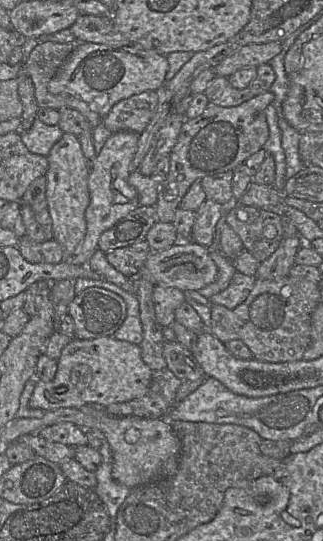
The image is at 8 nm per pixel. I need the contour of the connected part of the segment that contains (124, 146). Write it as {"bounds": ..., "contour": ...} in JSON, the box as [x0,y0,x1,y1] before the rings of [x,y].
{"bounds":[65,131,140,264],"contour":[[[131,131],[113,133],[99,154],[90,162],[88,179],[90,203],[85,212],[86,234],[83,242],[73,254],[66,256],[65,261],[72,264],[88,264],[98,249],[101,234],[140,206],[137,191],[129,184],[130,165],[137,151],[138,141],[139,134]]]}

